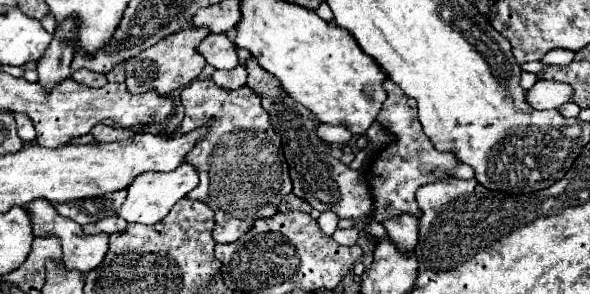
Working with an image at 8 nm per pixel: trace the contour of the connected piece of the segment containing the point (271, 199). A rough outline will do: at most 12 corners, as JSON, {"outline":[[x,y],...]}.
{"outline":[[248,86],[182,90],[188,198],[236,242],[292,192],[280,136]]}

